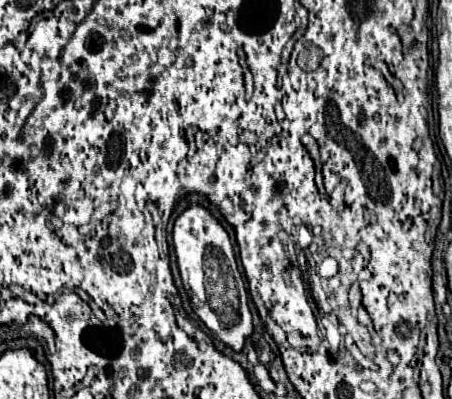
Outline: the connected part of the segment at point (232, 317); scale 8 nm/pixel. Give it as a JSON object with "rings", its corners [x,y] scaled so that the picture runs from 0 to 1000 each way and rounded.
{"rings":[[[427,511],[383,566],[383,612],[405,697],[409,732],[440,802],[515,882],[538,882],[542,857],[560,842],[560,802],[546,767],[542,707],[524,677],[511,602],[493,566],[462,536],[462,526]]]}

